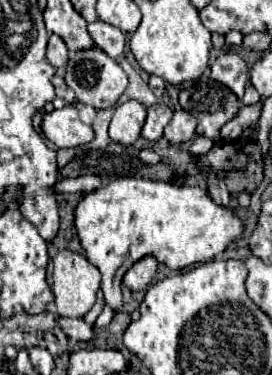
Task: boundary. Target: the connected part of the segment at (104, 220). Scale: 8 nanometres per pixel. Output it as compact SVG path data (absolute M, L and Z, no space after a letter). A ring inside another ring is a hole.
M120 177L86 193L74 209L74 227L86 259L102 273L102 295L114 313L122 305L122 277L142 257L152 255L168 269L184 269L210 261L240 237L244 223L232 209L216 205L200 187L174 187L164 181Z

